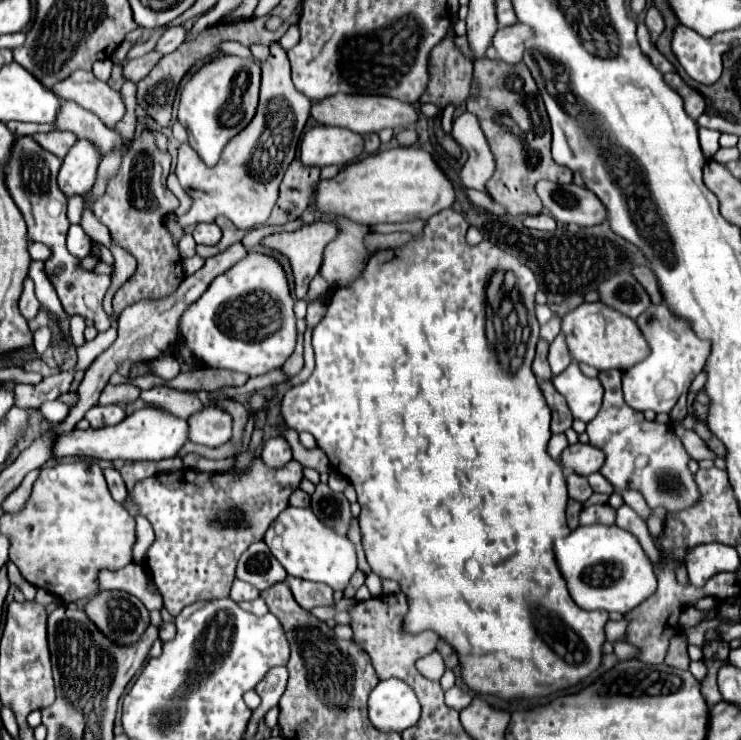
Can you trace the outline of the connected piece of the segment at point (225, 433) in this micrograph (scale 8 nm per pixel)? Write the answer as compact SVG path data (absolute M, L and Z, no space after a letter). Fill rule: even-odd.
M203 408L203 412L189 418L189 440L195 444L219 448L233 436L233 418L219 408Z

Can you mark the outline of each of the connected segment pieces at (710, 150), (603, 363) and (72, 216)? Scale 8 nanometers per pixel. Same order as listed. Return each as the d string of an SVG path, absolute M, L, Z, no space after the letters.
M699 128L699 142L701 142L701 148L705 150L707 158L711 158L717 152L717 148L719 148L719 136L721 136L721 132L717 132L717 130Z
M581 304L575 310L567 312L561 318L561 332L567 340L569 354L575 362L589 364L593 368L601 370L625 370L637 364L637 360L645 358L645 340L641 340L641 332L637 332L637 324L629 320L627 316L621 316L621 312L613 312L611 308L605 308L605 304Z
M69 196L69 206L67 206L67 218L71 224L79 224L83 214L83 200L81 196Z

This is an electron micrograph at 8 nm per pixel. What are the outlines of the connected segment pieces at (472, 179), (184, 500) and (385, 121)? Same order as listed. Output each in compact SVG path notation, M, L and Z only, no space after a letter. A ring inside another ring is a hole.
M471 112L461 114L453 122L453 132L451 134L469 152L469 158L467 158L463 170L461 170L463 184L467 188L487 192L485 184L495 172L495 158L493 158L493 152L487 144L485 134L479 128L477 116L473 116Z
M253 456L253 460L249 462L249 466L237 474L231 474L231 472L223 472L223 474L211 474L211 472L199 472L199 470L191 470L191 468L181 468L181 470L175 470L175 472L163 472L163 474L157 474L157 476L151 476L151 478L145 478L141 482L135 484L131 496L133 500L139 504L141 508L141 514L151 522L153 530L155 530L155 542L149 546L147 550L147 560L145 560L145 566L147 566L147 572L149 576L153 578L157 590L161 592L163 596L163 602L165 602L165 610L175 618L185 606L197 602L197 600L211 600L211 598L217 598L217 596L229 596L229 588L235 580L235 568L237 568L237 562L241 558L241 554L245 552L245 548L249 548L253 542L257 540L263 540L269 524L287 508L287 500L289 500L289 494L293 490L299 488L299 482L303 478L303 466L297 462L297 460L291 460L289 464L281 466L281 468L271 468L267 466L259 456Z
M337 94L321 104L313 104L311 116L325 126L341 126L357 134L381 132L385 128L409 128L417 124L419 110L409 102L401 102L391 96L361 96L361 94Z

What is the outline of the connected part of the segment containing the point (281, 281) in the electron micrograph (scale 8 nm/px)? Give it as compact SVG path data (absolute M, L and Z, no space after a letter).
M247 254L233 268L217 276L217 280L211 282L207 292L181 314L177 324L177 338L181 338L187 350L207 368L225 368L233 372L243 372L249 374L249 378L261 376L281 368L283 362L295 350L297 330L295 330L293 304L295 300L289 294L289 284L281 264L265 254Z

